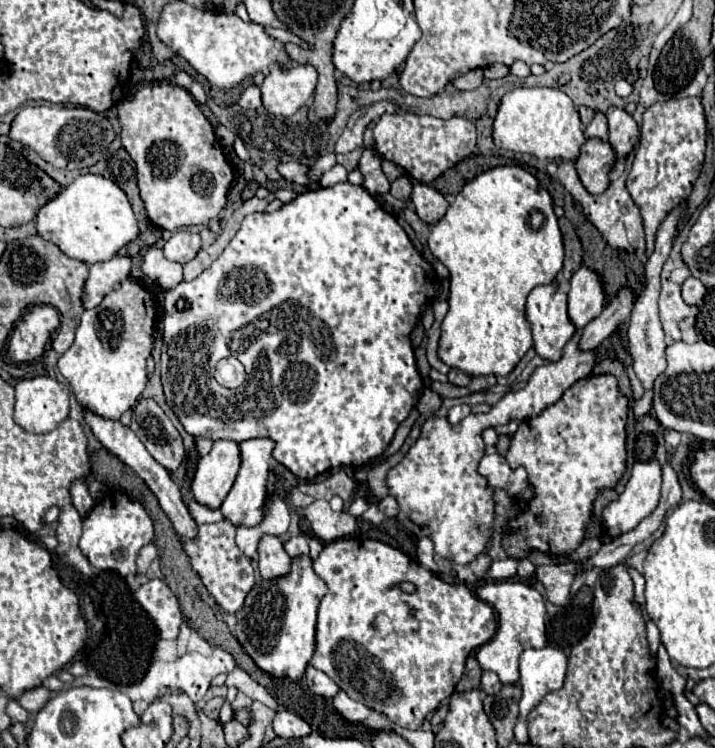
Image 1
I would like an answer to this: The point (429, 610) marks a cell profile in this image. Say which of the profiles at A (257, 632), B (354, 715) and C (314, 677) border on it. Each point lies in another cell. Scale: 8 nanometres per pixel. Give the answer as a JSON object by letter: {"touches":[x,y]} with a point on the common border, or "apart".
{"A":{"touches":[318,608]},"B":{"touches":[355,699]},"C":{"touches":[326,675]}}

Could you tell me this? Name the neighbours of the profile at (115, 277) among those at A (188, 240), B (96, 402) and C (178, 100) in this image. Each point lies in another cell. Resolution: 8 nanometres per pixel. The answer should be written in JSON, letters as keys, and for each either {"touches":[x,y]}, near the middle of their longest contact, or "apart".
{"A":"apart","B":{"touches":[106,295]},"C":"apart"}

